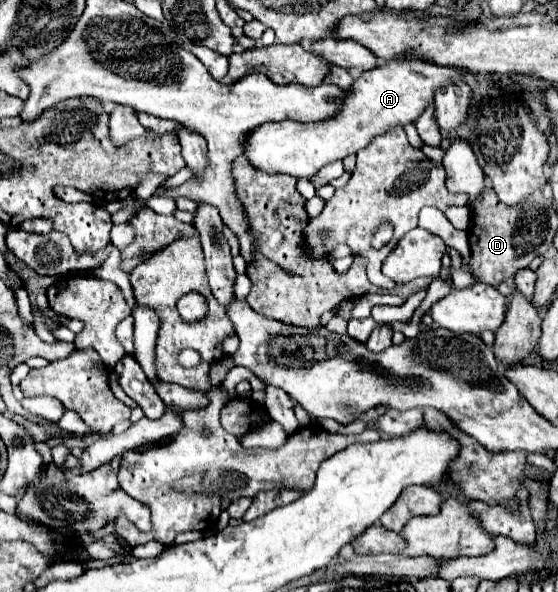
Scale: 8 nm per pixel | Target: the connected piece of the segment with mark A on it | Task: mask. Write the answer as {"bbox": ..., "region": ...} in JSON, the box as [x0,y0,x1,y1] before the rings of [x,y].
{"bbox":[246,56,466,178],"region":[[[412,56],[404,60],[390,60],[374,70],[366,70],[360,78],[356,78],[342,98],[342,108],[334,116],[308,124],[294,120],[262,124],[262,128],[256,128],[256,132],[252,132],[246,146],[246,156],[256,168],[262,168],[266,172],[276,170],[296,178],[312,178],[328,162],[346,158],[348,154],[364,148],[378,132],[386,132],[396,124],[404,126],[408,122],[414,122],[432,102],[434,90],[438,86],[458,80],[466,82],[464,72],[458,72],[456,68],[452,70],[434,66]]]}

